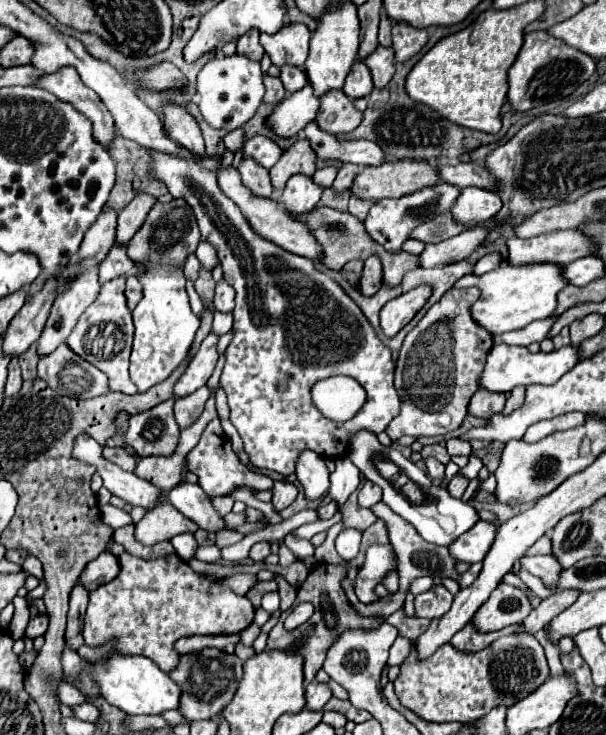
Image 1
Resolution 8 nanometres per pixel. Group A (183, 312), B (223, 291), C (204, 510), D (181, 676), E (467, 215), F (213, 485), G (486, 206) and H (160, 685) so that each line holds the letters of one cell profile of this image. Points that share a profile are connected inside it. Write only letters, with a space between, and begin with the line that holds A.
A
B
C
D
E G
F
H

